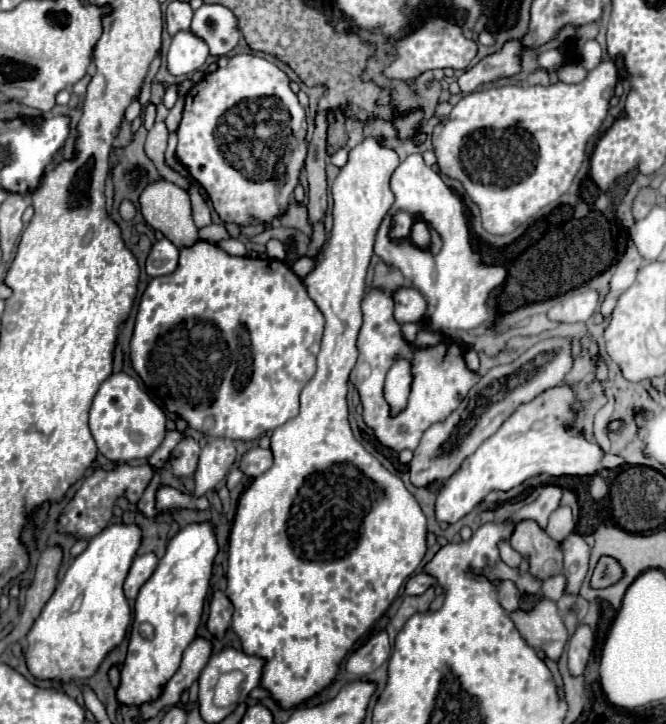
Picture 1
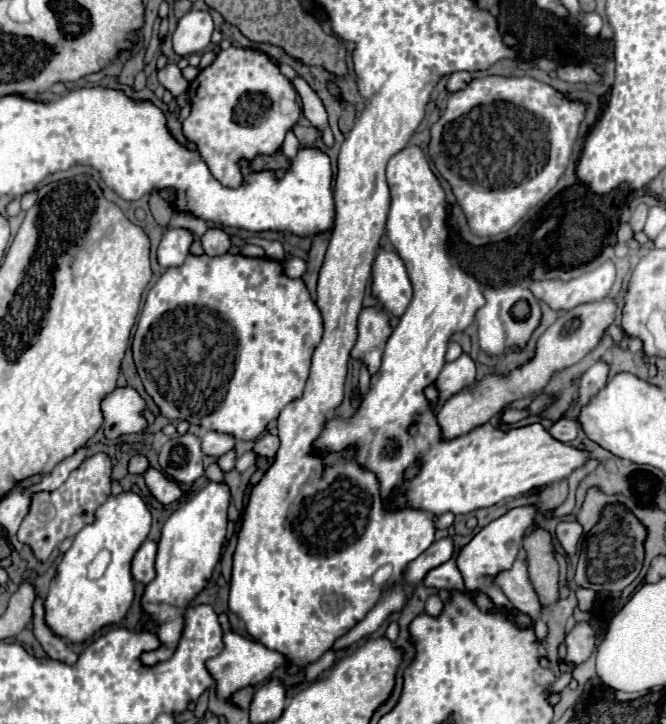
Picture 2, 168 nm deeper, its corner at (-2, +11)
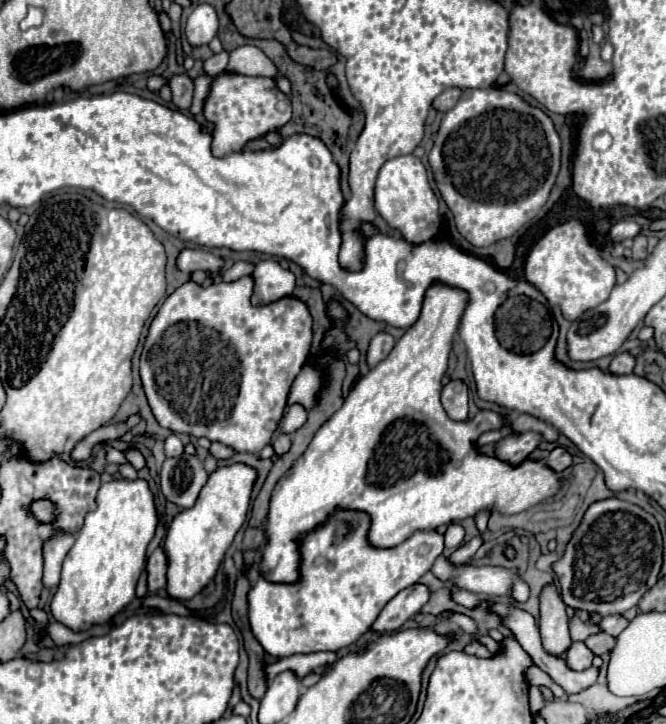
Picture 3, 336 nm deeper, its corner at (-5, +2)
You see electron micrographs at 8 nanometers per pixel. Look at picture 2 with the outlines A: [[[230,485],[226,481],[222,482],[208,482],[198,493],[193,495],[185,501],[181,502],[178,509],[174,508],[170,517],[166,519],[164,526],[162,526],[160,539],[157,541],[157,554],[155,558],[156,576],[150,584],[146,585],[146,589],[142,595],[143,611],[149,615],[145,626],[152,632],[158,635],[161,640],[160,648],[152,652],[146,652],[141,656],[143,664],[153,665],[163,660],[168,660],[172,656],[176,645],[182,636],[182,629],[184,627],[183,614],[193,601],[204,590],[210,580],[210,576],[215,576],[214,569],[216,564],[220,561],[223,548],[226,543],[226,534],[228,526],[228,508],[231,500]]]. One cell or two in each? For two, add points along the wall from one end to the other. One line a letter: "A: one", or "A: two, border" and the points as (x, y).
A: one

